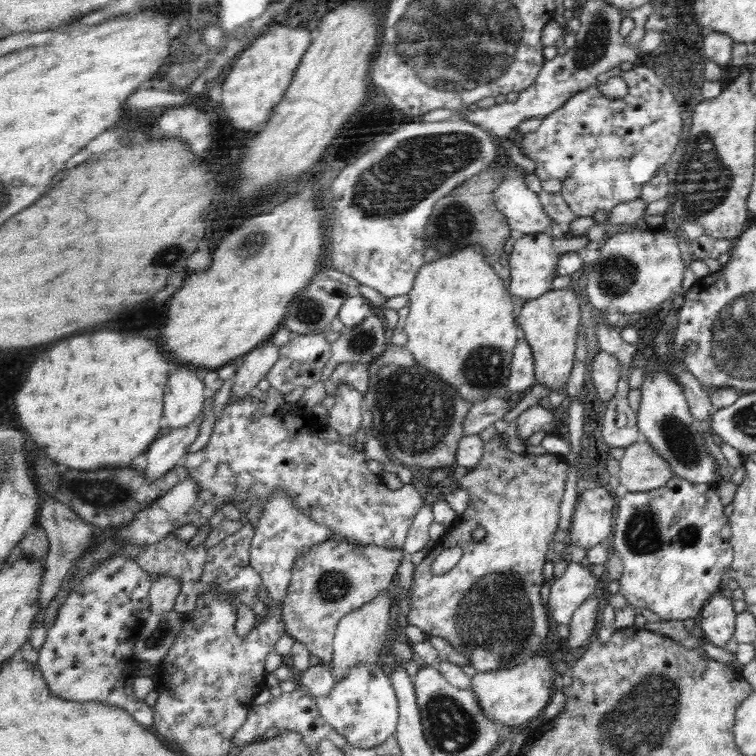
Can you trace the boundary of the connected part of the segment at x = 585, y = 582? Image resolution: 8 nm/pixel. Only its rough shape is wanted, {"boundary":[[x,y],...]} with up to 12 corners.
{"boundary":[[569,562],[552,584],[550,612],[571,626],[596,594],[587,562]]}

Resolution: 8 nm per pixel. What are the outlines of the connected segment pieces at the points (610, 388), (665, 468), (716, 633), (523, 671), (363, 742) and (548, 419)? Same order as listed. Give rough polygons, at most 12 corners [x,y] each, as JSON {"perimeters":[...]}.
{"perimeters":[[[596,353],[591,374],[602,402],[614,398],[623,365]],[[650,442],[624,448],[622,492],[648,492],[674,476]],[[712,596],[699,617],[705,638],[726,648],[735,631],[734,604]],[[544,656],[478,672],[486,716],[522,728],[548,708],[554,668]],[[361,665],[316,696],[349,743],[376,748],[398,732],[392,677]],[[545,402],[518,417],[517,432],[528,442],[538,432],[557,433],[566,423]]]}

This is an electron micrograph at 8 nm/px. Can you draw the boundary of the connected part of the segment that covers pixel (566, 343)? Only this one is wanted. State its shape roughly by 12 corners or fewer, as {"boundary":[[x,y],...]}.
{"boundary":[[580,296],[528,300],[519,315],[537,379],[562,390],[576,366]]}

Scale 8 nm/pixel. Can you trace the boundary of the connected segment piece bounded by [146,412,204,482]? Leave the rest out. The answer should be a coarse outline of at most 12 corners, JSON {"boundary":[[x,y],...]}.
{"boundary":[[204,412],[187,428],[169,429],[152,444],[150,482],[182,465],[200,438]]}

